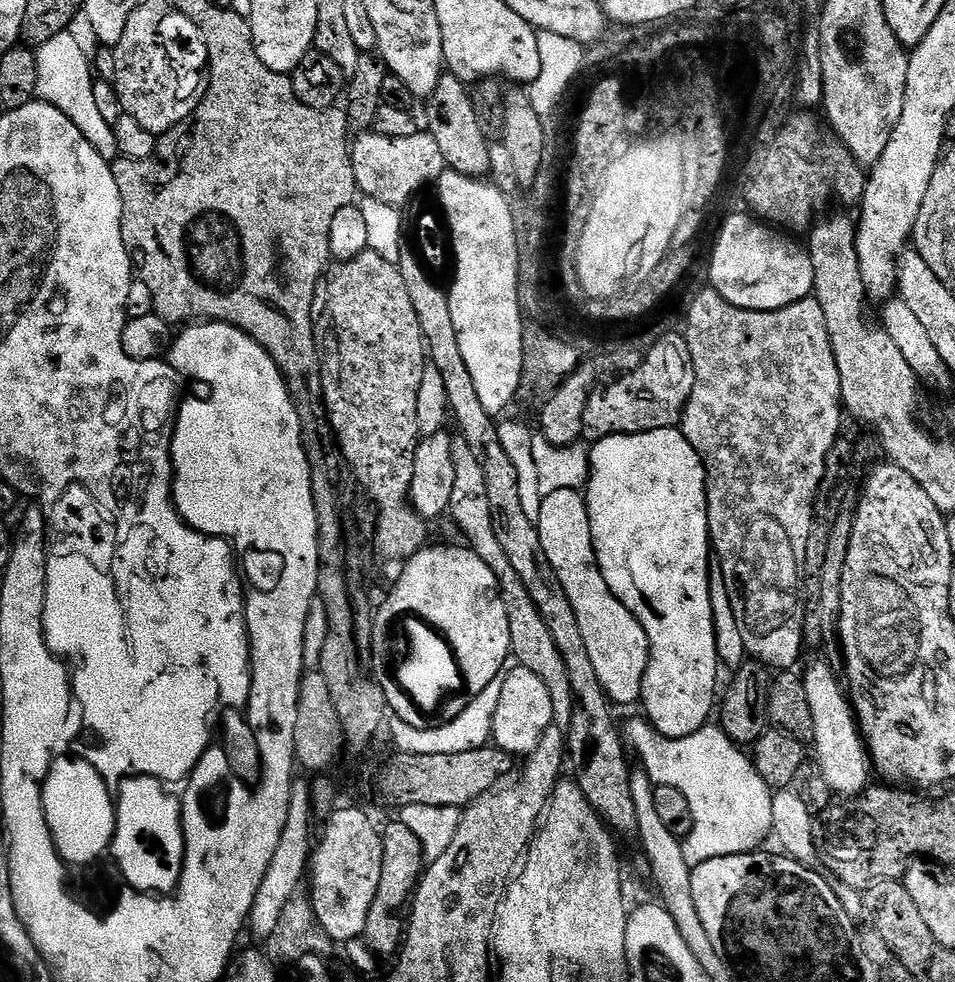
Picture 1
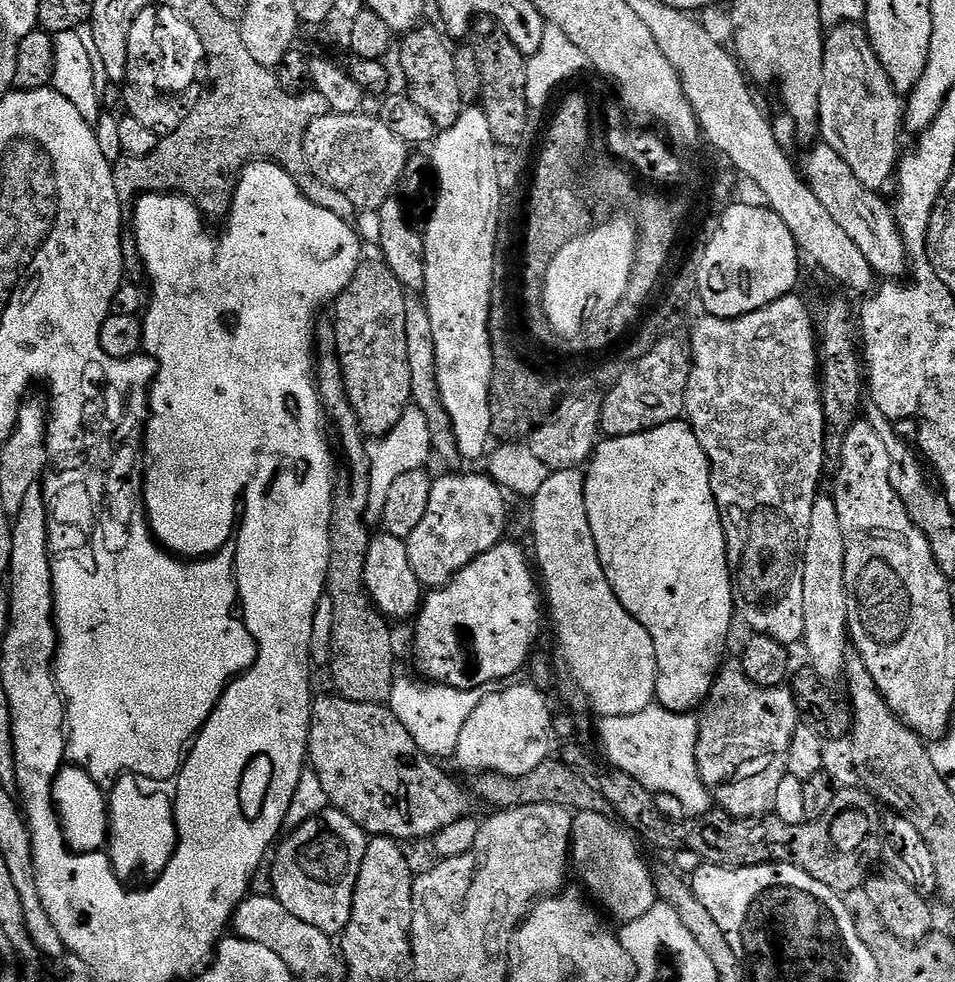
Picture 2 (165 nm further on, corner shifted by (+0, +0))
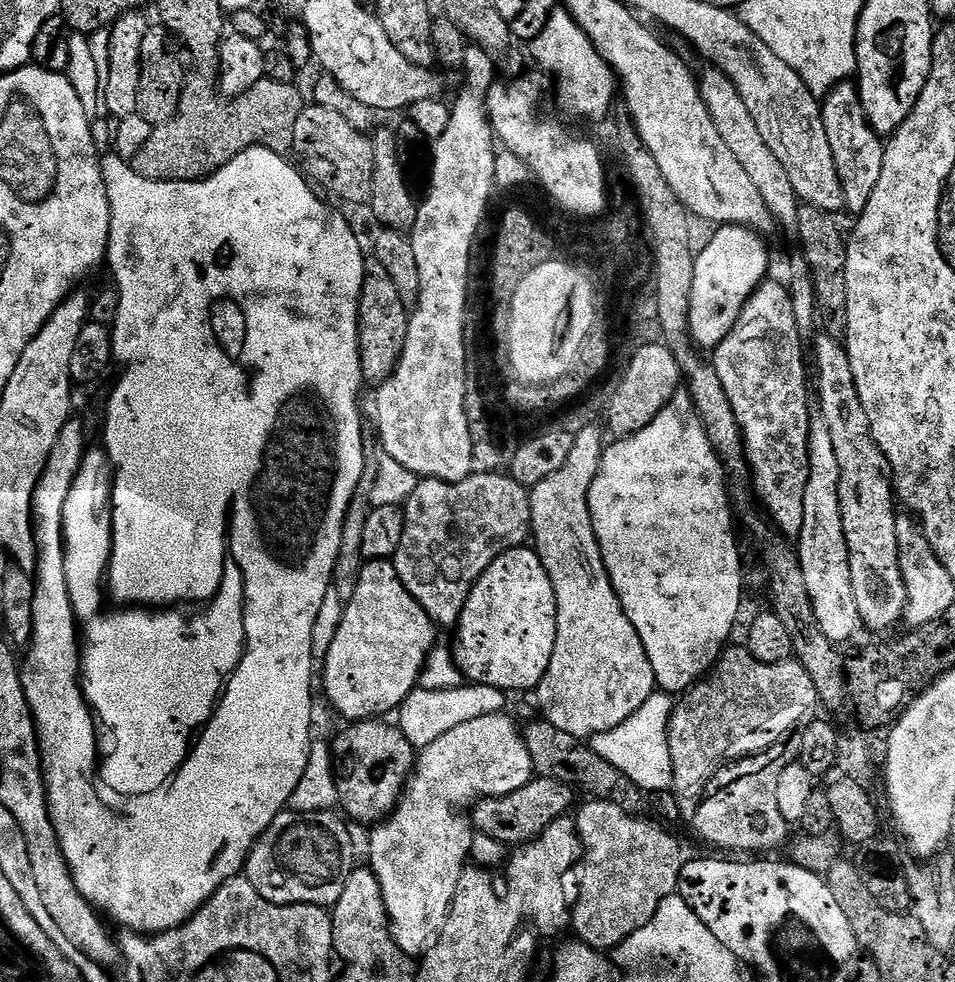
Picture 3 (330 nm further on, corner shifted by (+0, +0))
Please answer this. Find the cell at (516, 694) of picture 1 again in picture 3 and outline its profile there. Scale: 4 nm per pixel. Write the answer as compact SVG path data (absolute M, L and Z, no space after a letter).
M508 714L484 716L463 722L419 753L414 775L409 779L399 804L387 820L371 829L372 841L368 844L368 852L372 855L370 867L382 886L392 937L395 944L408 955L414 956L420 951L423 953L426 946L439 939L448 920L458 882L472 855L472 821L465 813L463 816L459 808L471 809L478 798L510 794L526 786L533 776L530 750L526 750L521 729L518 724L516 728Z

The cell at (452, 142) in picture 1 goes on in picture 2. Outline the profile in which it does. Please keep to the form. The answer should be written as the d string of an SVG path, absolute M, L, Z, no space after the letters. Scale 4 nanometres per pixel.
M417 26L412 31L403 33L401 40L404 41L401 44L399 41L398 44L398 52L400 48L400 68L404 71L405 82L408 83L406 95L414 102L414 106L420 106L423 113L430 116L437 129L443 130L454 126L454 122L458 122L462 111L462 101L458 94L458 74L454 74L454 52L451 47L448 49L449 41L439 27L436 27L437 29L424 27Z

